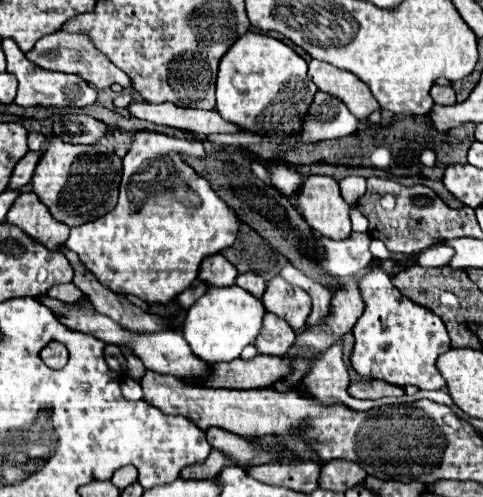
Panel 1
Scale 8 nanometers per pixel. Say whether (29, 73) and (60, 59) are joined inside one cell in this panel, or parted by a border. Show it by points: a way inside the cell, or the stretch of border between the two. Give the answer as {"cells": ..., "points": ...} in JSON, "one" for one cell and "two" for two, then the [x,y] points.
{"cells":"two","points":[[26,53],[26,56],[36,66],[51,71],[77,74],[88,82],[89,85],[97,89],[97,91]]}

